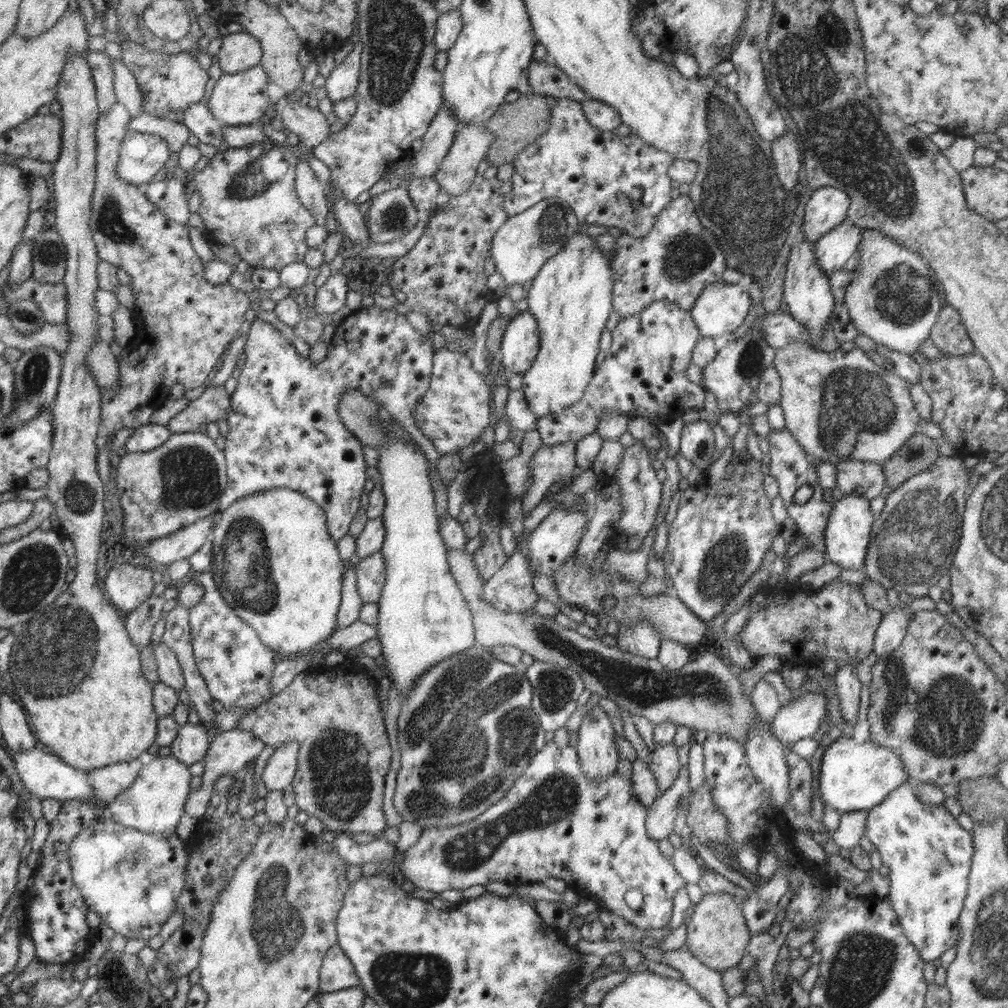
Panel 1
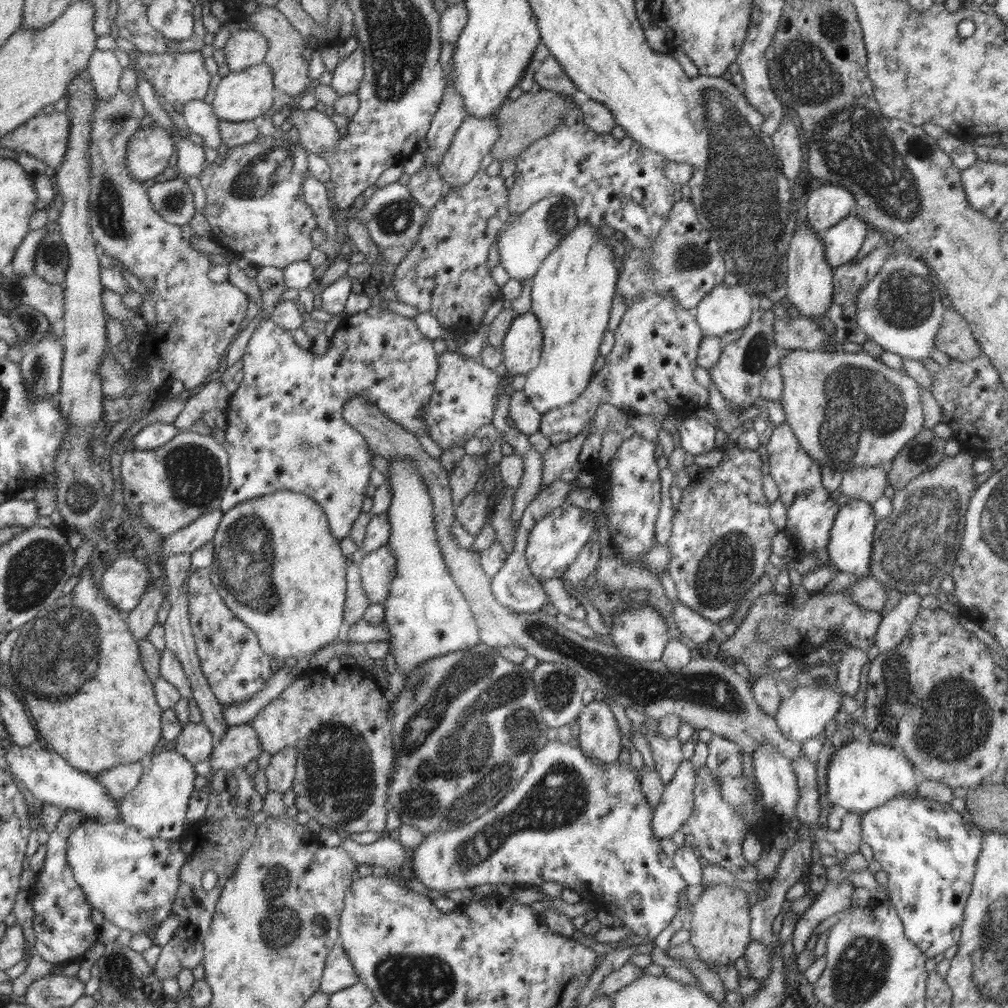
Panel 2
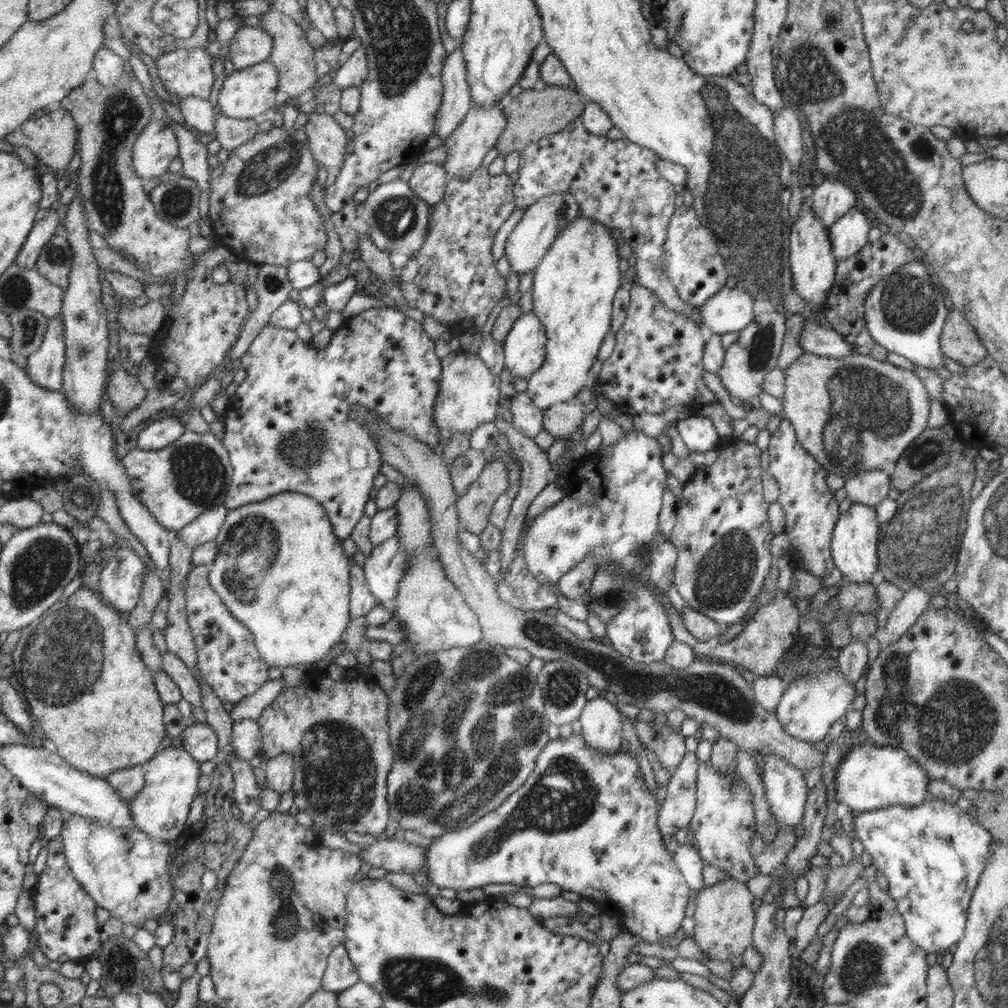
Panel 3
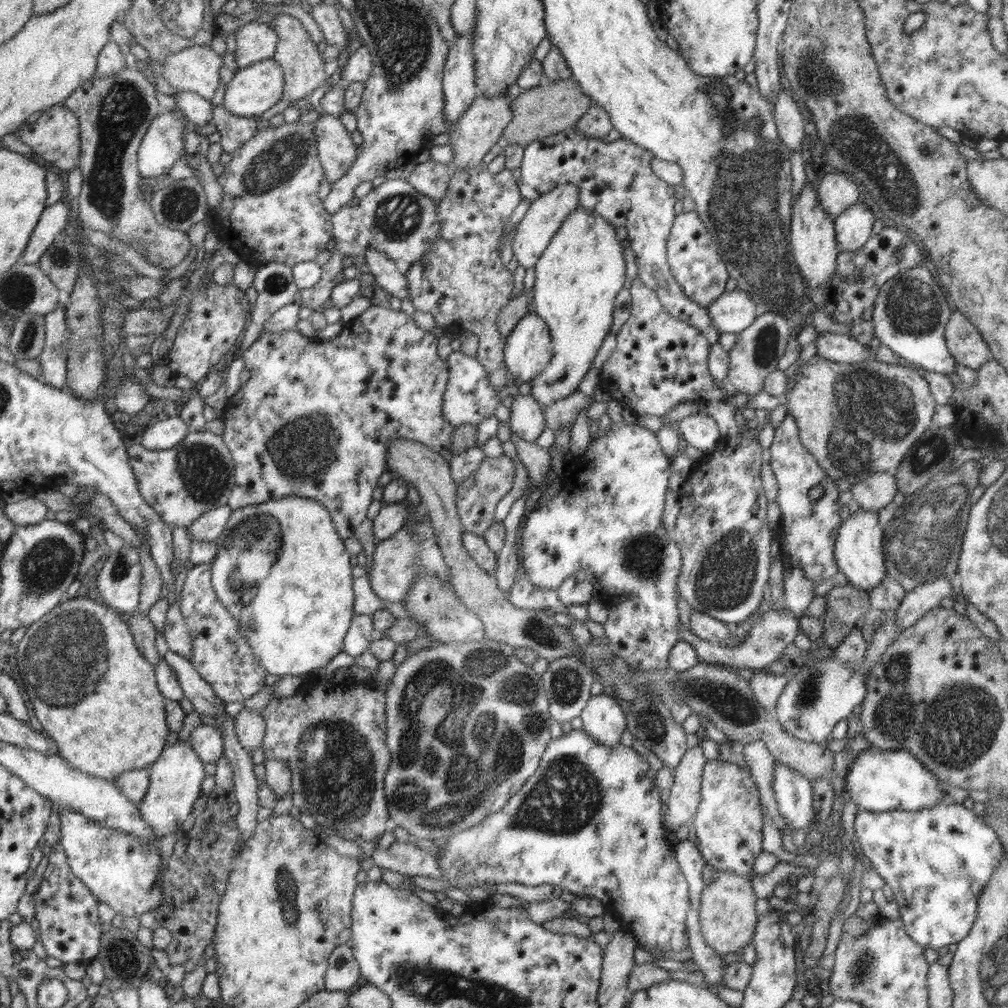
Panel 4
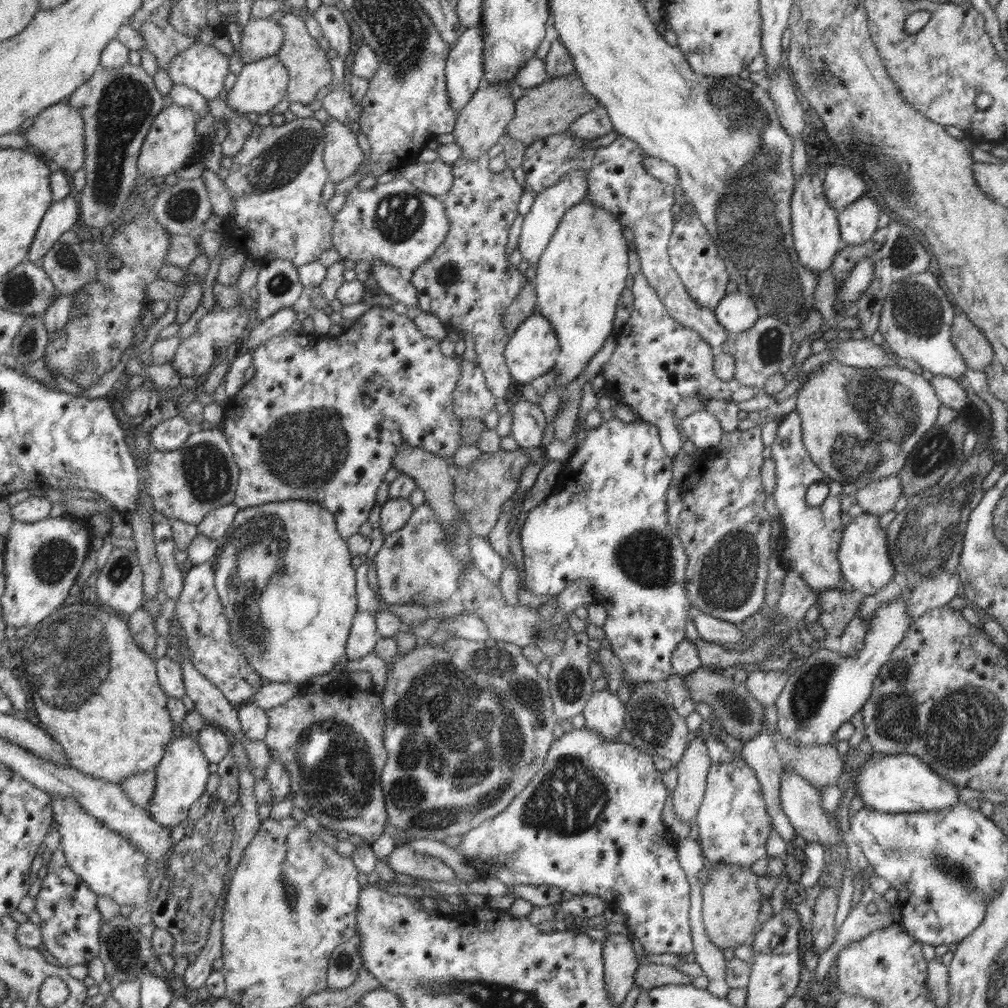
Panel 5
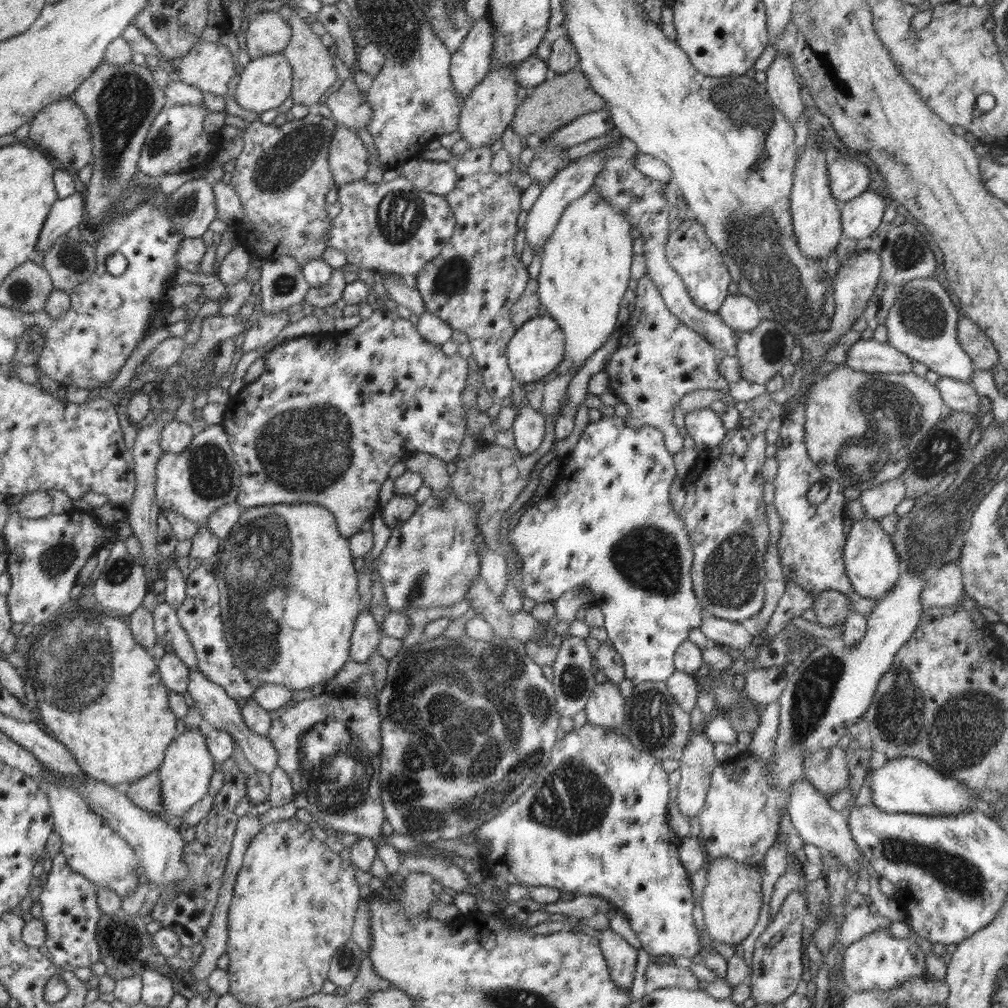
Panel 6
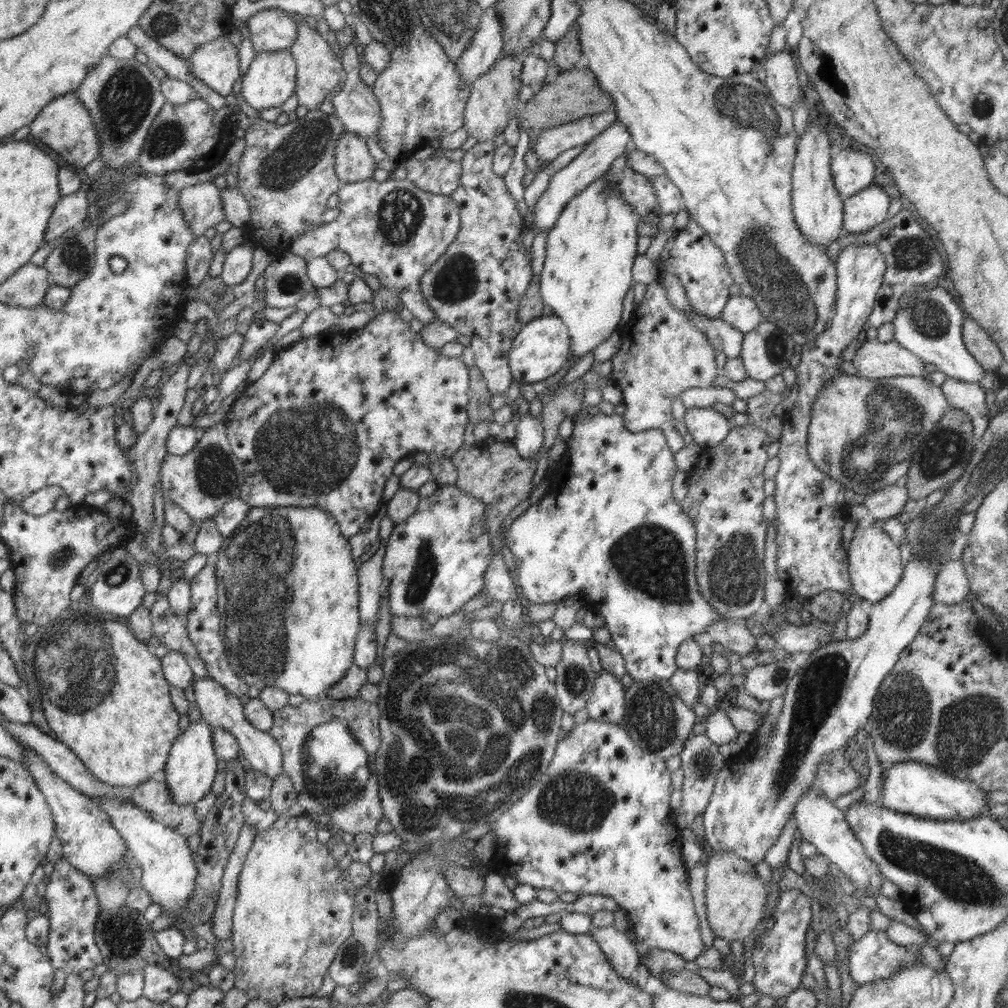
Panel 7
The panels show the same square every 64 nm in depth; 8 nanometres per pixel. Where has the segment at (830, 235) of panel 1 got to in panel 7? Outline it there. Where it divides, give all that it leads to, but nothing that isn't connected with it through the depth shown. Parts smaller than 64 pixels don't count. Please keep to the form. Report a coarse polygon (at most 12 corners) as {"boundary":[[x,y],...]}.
{"boundary":[[870,183],[843,201],[843,232],[868,233],[890,196]]}

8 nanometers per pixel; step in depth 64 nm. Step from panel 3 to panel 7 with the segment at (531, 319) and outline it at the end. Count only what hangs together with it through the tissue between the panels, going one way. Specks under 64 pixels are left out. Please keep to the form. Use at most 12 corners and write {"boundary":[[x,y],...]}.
{"boundary":[[556,315],[525,323],[512,340],[514,380],[545,380],[572,361]]}

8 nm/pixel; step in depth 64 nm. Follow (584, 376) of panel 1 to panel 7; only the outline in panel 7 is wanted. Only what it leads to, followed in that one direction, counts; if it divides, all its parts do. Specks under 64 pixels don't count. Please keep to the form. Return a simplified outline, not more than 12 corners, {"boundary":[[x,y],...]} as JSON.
{"boundary":[[604,175],[548,230],[572,358],[622,320],[641,217]]}

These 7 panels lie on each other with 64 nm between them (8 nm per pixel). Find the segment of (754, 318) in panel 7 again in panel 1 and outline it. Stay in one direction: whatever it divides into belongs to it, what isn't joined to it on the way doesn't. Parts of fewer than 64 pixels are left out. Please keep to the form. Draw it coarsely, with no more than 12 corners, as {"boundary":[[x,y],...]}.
{"boundary":[[721,279],[689,311],[701,336],[734,332],[752,308],[749,293]]}

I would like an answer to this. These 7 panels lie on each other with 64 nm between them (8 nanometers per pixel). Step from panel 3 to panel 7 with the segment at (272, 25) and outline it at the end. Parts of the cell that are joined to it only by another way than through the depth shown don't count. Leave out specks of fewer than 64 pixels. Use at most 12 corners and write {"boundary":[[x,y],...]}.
{"boundary":[[296,22],[289,50],[295,94],[309,111],[321,108],[345,80],[327,37]]}

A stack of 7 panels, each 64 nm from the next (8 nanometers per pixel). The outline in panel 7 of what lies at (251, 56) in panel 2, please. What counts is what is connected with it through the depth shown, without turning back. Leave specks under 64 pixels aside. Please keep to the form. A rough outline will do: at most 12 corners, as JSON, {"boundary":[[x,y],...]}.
{"boundary":[[280,9],[247,20],[255,52],[289,50],[298,25]]}

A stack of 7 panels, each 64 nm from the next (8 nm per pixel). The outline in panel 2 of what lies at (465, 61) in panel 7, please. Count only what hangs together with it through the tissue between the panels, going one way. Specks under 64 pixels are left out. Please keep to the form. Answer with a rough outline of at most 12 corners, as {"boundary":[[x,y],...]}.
{"boundary":[[445,69],[443,100],[425,138],[426,165],[439,166],[456,130],[469,116]]}

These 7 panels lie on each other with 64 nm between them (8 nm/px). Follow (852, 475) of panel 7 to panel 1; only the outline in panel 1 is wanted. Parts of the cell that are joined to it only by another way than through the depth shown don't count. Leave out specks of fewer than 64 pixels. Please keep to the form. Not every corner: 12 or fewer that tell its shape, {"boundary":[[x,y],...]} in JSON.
{"boundary":[[788,342],[785,427],[813,460],[882,465],[911,383],[858,347]]}

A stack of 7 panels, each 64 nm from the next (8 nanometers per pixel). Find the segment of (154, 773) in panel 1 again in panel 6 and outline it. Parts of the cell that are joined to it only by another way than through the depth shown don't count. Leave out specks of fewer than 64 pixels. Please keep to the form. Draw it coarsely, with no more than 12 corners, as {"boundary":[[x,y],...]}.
{"boundary":[[188,729],[166,748],[166,822],[208,793],[214,759],[206,729]]}

